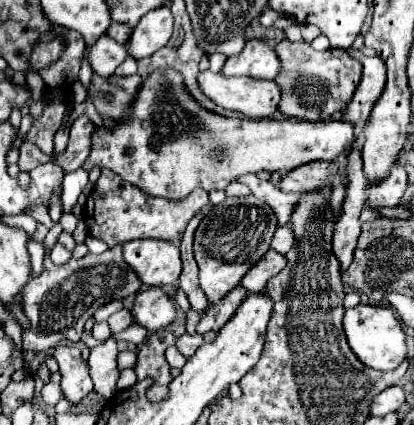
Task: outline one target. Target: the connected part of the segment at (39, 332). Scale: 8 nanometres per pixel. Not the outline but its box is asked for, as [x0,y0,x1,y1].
[23,246,141,352]

